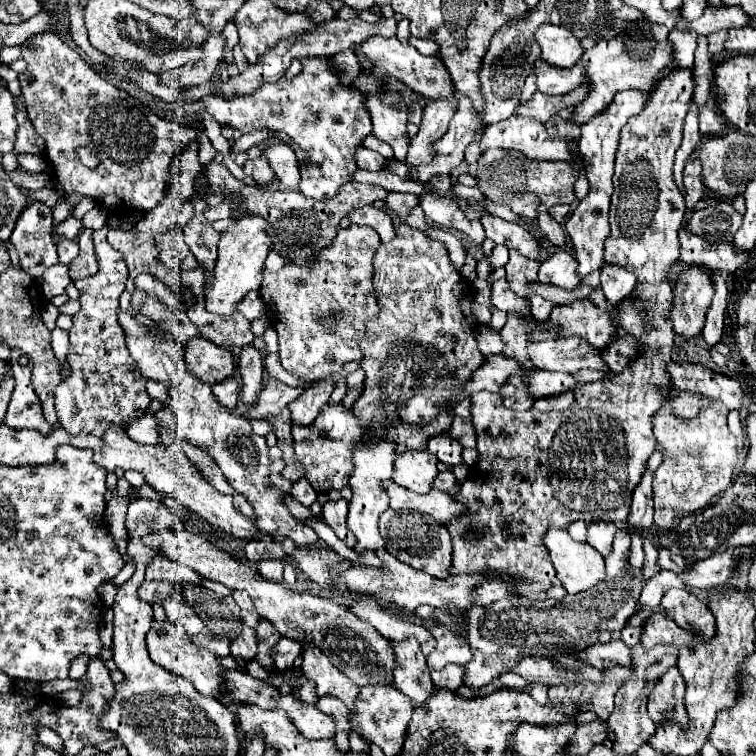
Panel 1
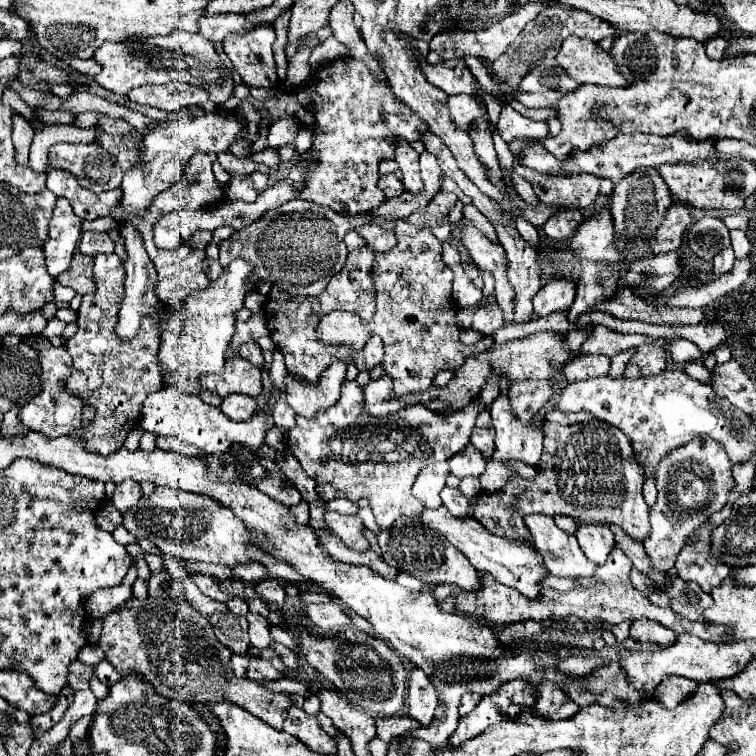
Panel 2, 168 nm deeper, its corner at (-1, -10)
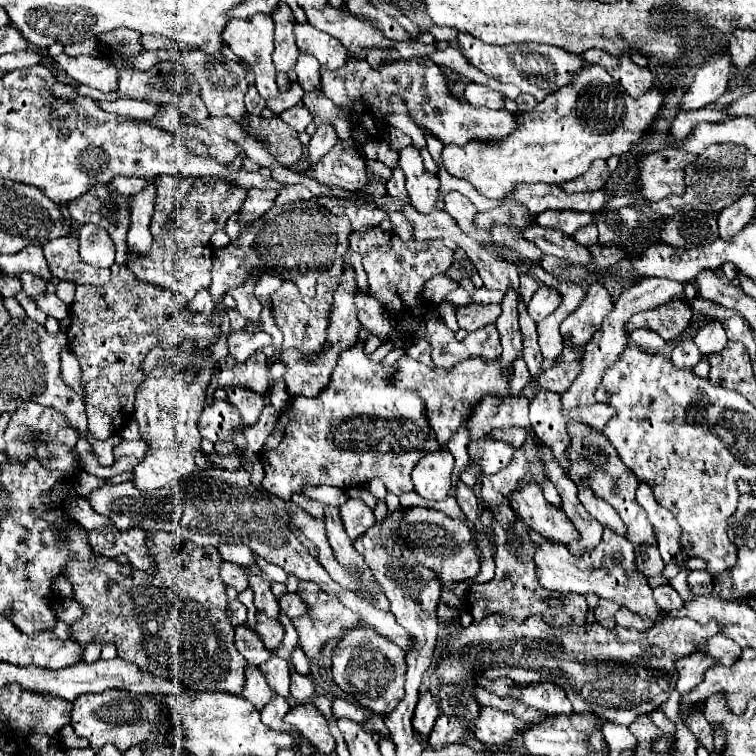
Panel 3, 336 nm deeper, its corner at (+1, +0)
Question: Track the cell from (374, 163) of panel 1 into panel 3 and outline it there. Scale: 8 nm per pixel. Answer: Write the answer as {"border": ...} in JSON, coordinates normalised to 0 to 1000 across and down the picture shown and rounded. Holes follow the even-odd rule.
{"border":[[[524,221],[521,226],[519,226],[519,237],[511,242],[511,253],[513,253],[513,258],[519,258],[519,261],[526,261],[526,263],[540,263],[540,255],[537,255],[537,247],[534,247],[534,239],[537,239],[537,234],[534,234],[534,226],[529,224],[529,221]]]}

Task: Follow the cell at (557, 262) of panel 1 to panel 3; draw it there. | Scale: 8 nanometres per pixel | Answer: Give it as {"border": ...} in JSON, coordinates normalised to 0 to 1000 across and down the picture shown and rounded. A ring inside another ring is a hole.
{"border":[[[714,377],[712,385],[706,388],[704,398],[698,401],[698,414],[701,414],[701,419],[712,427],[712,425],[717,425],[720,419],[730,417],[730,414],[738,409],[741,398],[743,398],[743,396],[741,396],[741,390],[738,390],[733,382],[728,382],[728,380],[722,380],[722,377]]]}

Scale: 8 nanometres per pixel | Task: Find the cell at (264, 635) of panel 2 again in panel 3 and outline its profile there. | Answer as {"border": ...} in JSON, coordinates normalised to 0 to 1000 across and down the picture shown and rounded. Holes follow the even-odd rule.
{"border":[[[341,816],[341,827],[339,827],[339,837],[347,840],[349,856],[354,861],[365,861],[365,856],[370,853],[373,843],[376,843],[376,827],[368,819],[357,819],[357,816]]]}

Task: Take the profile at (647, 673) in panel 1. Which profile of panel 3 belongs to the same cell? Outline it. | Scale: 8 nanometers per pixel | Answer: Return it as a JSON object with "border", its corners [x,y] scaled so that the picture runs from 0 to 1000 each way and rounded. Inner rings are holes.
{"border":[[[950,837],[947,843],[937,845],[937,853],[931,853],[931,864],[947,869],[952,880],[968,880],[979,869],[979,853]]]}

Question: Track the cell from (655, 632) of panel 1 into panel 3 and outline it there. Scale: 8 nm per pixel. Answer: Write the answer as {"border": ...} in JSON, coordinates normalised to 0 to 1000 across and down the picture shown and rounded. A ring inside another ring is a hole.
{"border":[[[820,803],[820,808],[812,813],[815,816],[815,827],[817,829],[828,829],[828,832],[841,832],[841,835],[854,835],[860,827],[865,827],[862,821],[852,821],[847,816],[841,816],[836,808]]]}

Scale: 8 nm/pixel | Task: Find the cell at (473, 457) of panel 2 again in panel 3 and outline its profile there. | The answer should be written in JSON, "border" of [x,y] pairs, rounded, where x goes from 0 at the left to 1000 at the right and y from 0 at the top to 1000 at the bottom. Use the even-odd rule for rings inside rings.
{"border":[[[635,583],[635,589],[619,589],[619,602],[630,599],[630,604],[640,604],[640,626],[659,626],[680,607],[683,591],[669,583]]]}

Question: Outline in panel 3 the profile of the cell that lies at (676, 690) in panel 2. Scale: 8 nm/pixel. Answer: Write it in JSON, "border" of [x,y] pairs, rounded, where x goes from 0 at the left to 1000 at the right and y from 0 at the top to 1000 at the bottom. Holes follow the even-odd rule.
{"border":[[[918,864],[915,869],[902,869],[899,874],[894,874],[894,885],[899,893],[894,911],[899,917],[915,914],[929,901],[934,885],[942,880],[947,880],[947,874],[942,869],[937,869],[934,864]]]}

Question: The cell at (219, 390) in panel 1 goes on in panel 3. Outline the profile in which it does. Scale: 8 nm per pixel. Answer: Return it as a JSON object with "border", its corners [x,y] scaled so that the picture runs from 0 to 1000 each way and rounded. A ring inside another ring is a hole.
{"border":[[[307,512],[307,515],[302,515],[302,528],[315,541],[323,565],[336,562],[341,557],[344,546],[347,546],[349,536],[352,536],[349,525],[333,520],[331,515],[323,515],[323,512]]]}

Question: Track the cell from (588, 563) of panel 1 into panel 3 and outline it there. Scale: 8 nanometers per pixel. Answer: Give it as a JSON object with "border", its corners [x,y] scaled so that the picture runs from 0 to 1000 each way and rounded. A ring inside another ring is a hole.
{"border":[[[704,634],[693,636],[688,647],[675,655],[675,668],[701,700],[733,713],[735,718],[751,721],[762,710],[767,710],[749,679],[728,668],[717,655],[714,642]]]}

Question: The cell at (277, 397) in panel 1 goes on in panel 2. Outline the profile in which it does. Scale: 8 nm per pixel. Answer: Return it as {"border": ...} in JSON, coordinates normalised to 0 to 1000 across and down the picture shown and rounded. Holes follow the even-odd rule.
{"border":[[[222,509],[209,520],[201,520],[193,525],[188,538],[185,565],[206,575],[233,575],[241,583],[259,589],[270,599],[294,599],[304,591],[307,583],[317,583],[325,591],[347,591],[349,575],[357,567],[357,546],[362,541],[365,528],[368,525],[362,520],[354,520],[349,528],[349,536],[328,557],[312,560],[312,557],[304,557],[299,549],[294,549],[291,541],[272,536],[265,525],[238,520],[235,515]]]}

